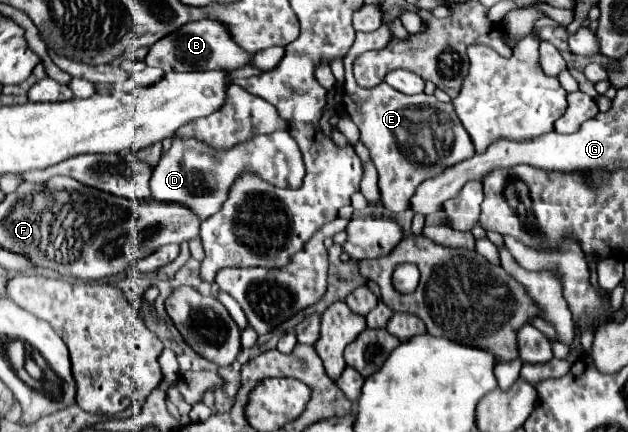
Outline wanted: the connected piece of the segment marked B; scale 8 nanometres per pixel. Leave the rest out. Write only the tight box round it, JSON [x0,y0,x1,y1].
[147,20,249,72]

